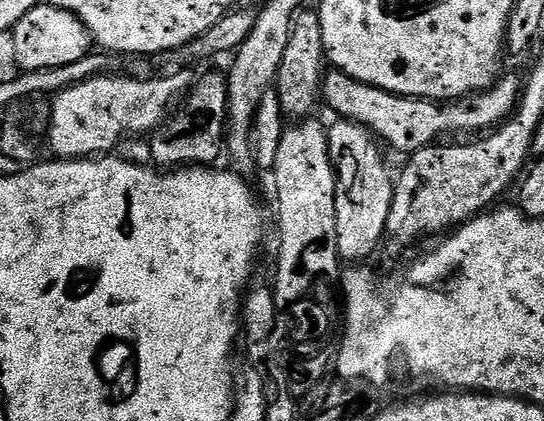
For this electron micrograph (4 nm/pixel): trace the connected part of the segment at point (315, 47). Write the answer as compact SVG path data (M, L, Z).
M310 8L301 9L292 22L290 42L287 43L274 85L283 115L290 120L311 117L316 104L320 102L320 86L323 83L326 57L322 46L322 32L319 13Z

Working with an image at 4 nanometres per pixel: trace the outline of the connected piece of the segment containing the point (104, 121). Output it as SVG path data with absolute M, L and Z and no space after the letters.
M184 72L156 76L153 80L116 75L95 76L51 97L48 144L52 147L53 157L82 160L115 153L117 144L125 138L140 138L160 127L170 116L168 103L176 99L179 101L190 88L190 79Z

